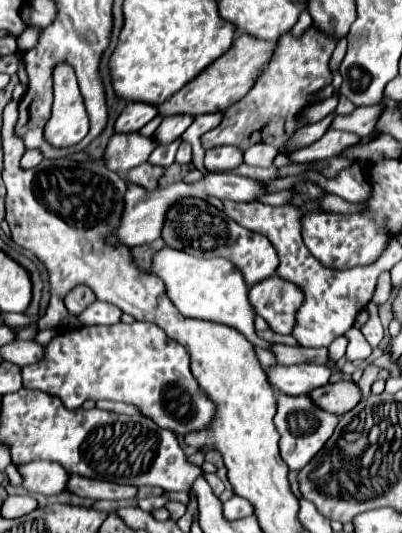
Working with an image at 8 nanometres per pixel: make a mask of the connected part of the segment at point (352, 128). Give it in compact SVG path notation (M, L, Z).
M356 107L348 117L336 115L330 129L356 133L360 139L364 139L374 131L374 125L376 125L378 115L380 115L382 109L384 107Z

